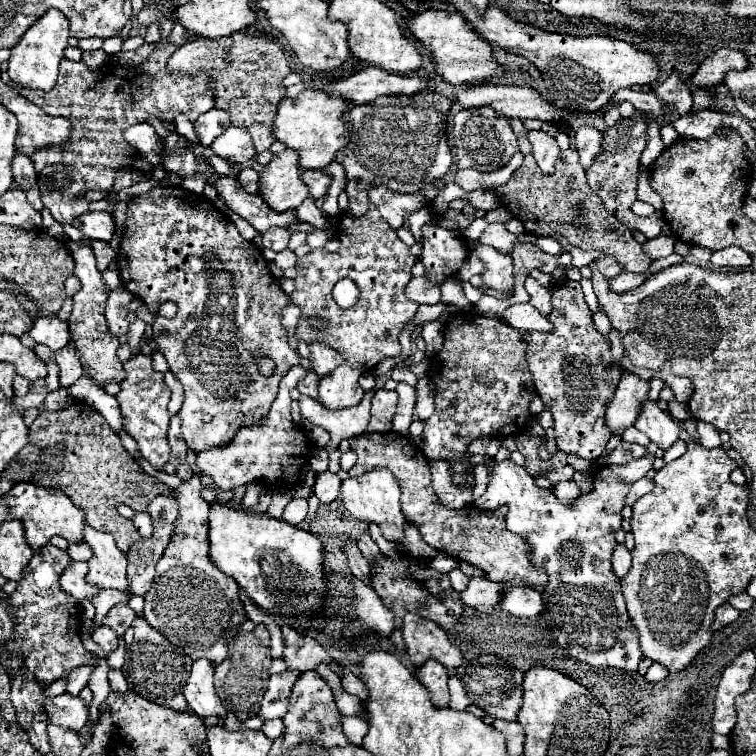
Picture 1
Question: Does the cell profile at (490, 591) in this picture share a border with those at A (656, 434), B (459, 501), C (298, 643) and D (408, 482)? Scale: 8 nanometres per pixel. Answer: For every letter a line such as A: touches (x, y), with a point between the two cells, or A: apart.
A: apart
B: apart
C: apart
D: touches (495, 581)

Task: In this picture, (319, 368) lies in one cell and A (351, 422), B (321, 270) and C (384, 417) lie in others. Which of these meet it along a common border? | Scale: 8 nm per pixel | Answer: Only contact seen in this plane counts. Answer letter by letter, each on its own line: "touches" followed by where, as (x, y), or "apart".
A: apart
B: touches (335, 350)
C: apart

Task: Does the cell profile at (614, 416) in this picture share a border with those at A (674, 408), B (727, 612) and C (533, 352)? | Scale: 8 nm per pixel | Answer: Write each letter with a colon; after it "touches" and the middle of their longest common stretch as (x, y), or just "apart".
A: apart
B: apart
C: touches (608, 404)

